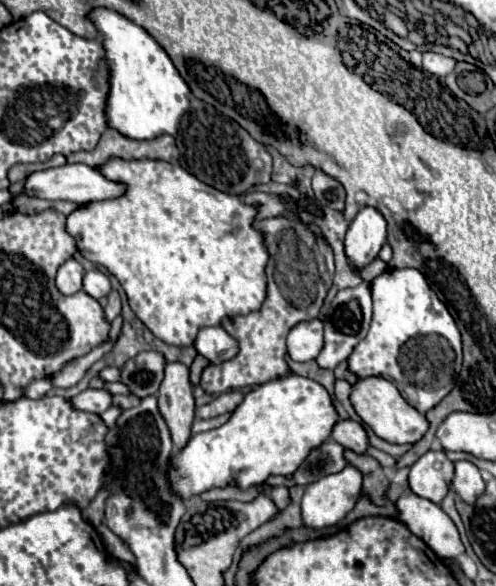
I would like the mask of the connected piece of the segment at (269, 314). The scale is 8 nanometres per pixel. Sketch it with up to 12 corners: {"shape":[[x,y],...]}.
{"shape":[[303,221],[255,223],[267,297],[221,327],[239,353],[201,373],[205,393],[289,371],[285,337],[319,315],[333,249]]}

